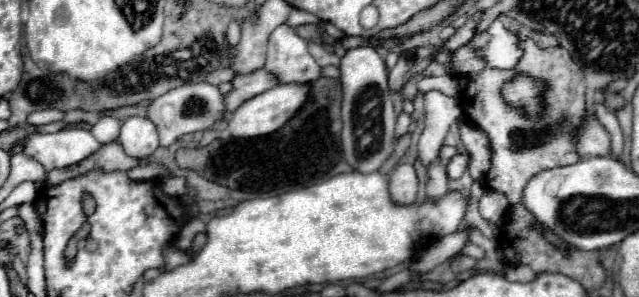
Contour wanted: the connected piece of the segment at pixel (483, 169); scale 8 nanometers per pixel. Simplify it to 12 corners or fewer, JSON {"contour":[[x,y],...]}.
{"contour":[[464,117],[458,121],[470,153],[470,175],[482,181],[490,169],[490,141]]}

